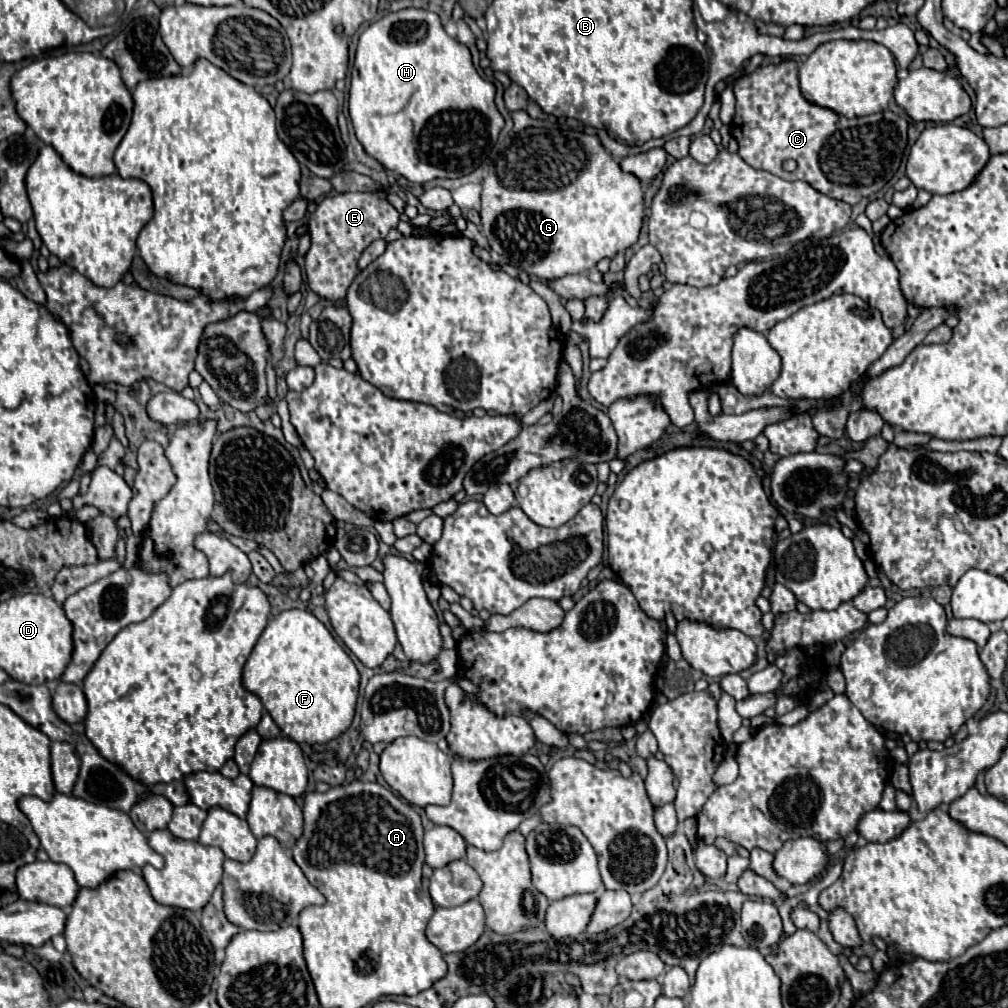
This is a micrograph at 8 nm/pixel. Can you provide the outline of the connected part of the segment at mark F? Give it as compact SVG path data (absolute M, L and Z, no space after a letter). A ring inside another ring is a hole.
M284 610L270 620L244 666L242 680L246 690L262 700L282 734L298 744L326 744L352 724L360 672L326 626L308 610Z

